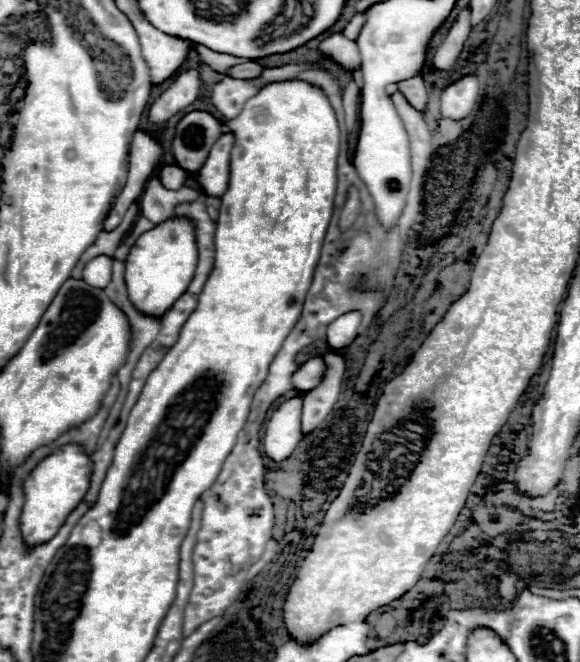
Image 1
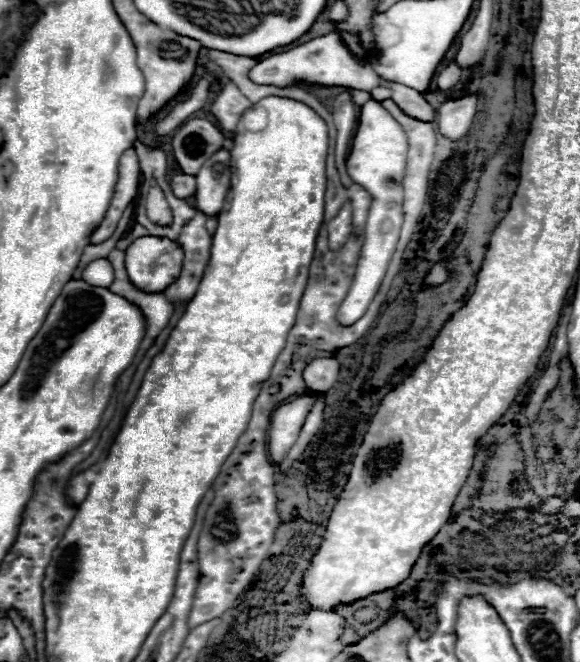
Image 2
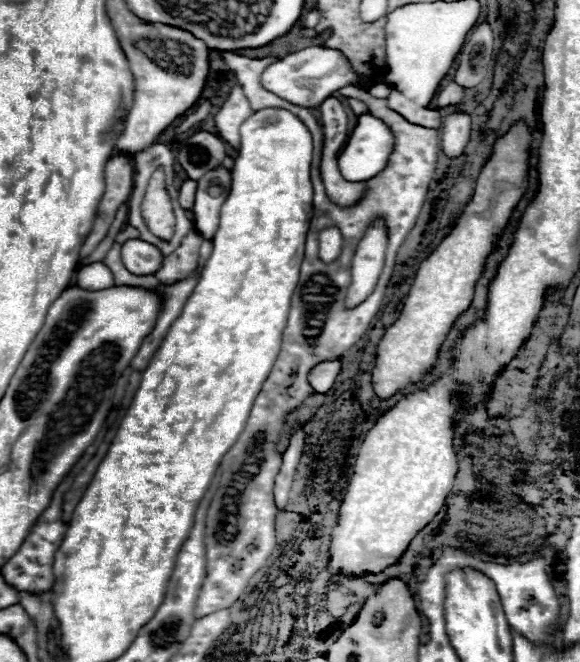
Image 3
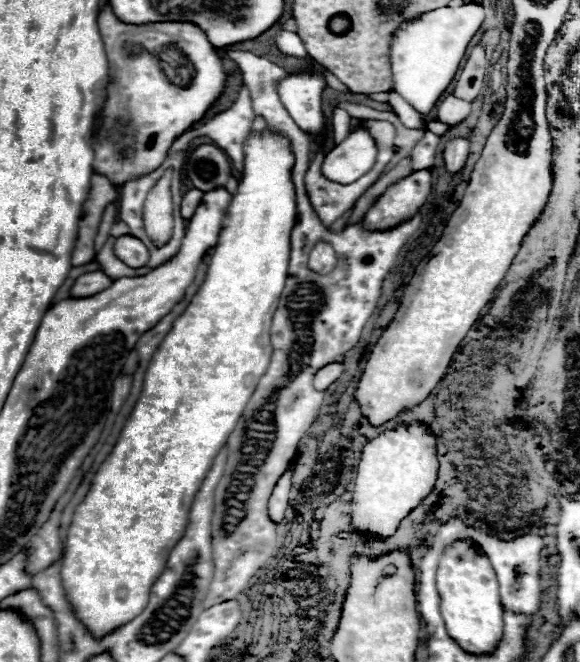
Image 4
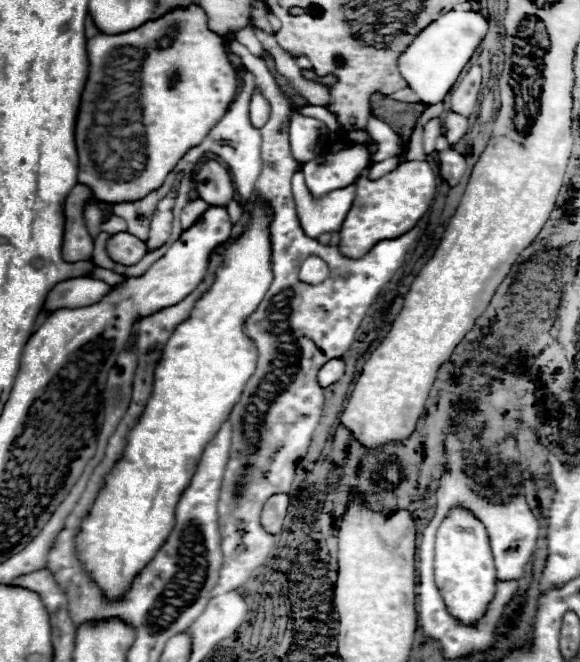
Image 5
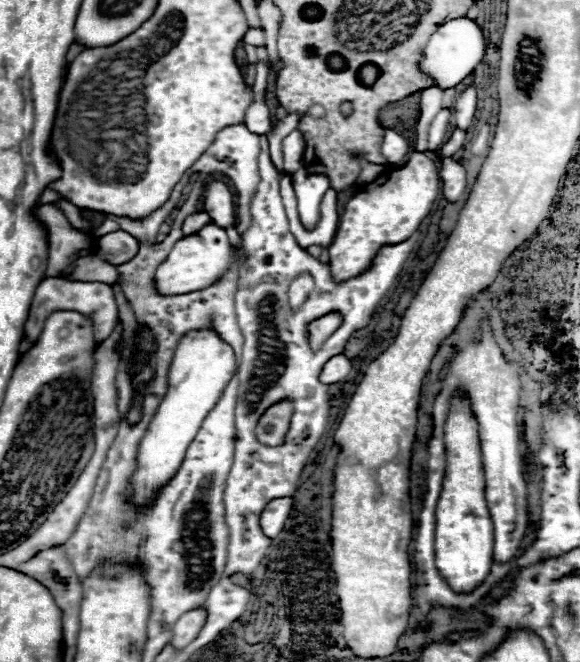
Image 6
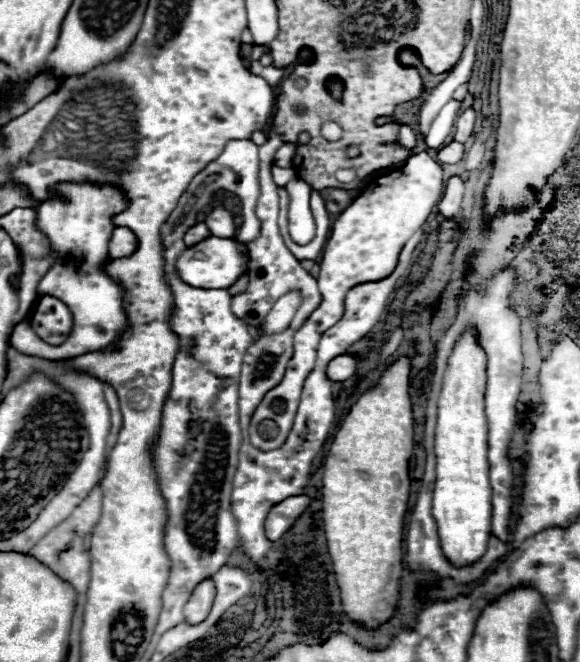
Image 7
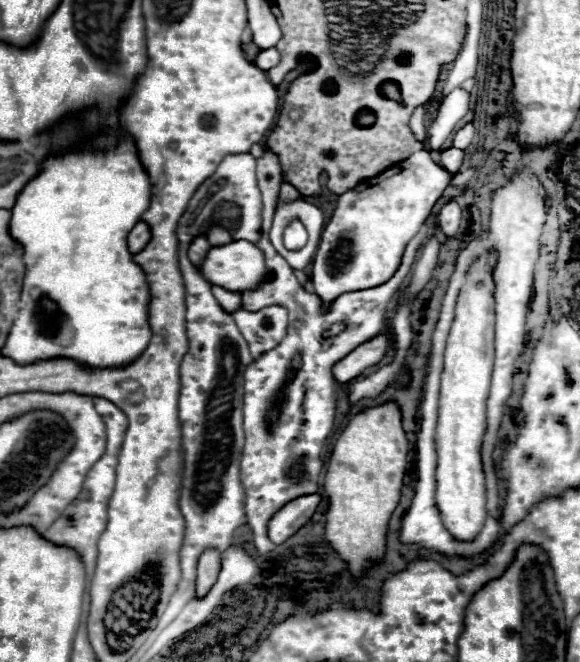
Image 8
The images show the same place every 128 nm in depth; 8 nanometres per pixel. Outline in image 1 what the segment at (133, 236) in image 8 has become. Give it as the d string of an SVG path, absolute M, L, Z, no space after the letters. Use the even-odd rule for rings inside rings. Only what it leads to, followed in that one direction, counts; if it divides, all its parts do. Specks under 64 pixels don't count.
M188 218L164 220L164 224L154 226L144 232L136 244L130 248L126 258L126 288L128 298L136 304L138 312L152 312L152 316L164 318L172 304L188 290L198 266L198 246L194 222Z

